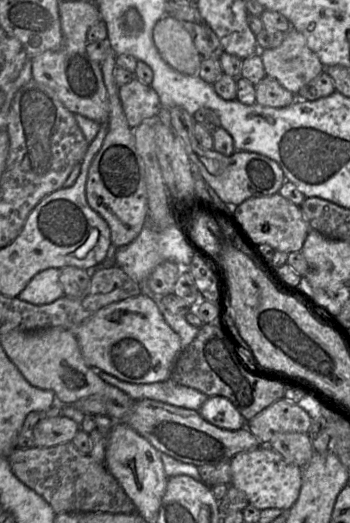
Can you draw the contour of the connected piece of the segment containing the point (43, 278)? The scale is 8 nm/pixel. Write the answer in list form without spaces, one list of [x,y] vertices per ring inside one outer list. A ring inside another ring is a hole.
[[[48,268],[37,273],[17,296],[35,305],[50,304],[64,296],[60,282],[60,269]]]

